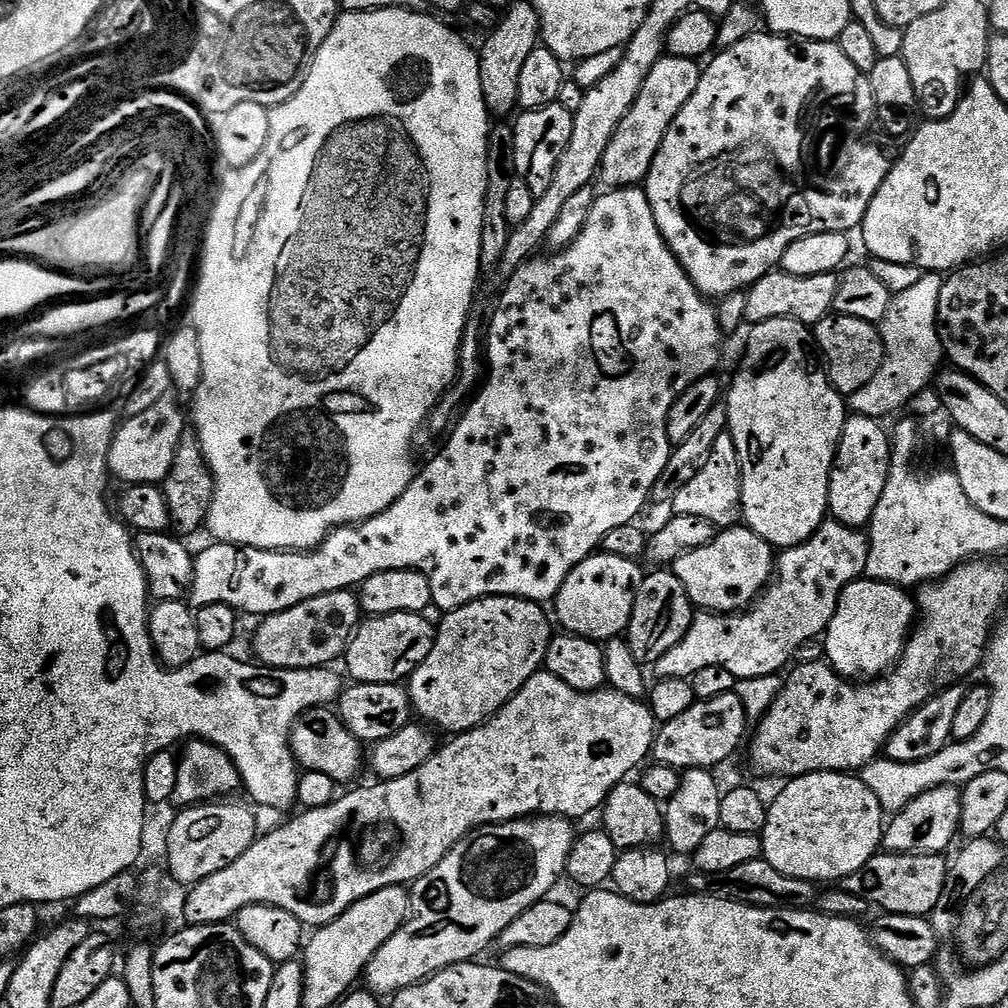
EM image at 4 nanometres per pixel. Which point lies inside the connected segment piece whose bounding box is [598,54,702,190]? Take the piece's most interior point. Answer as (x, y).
(627, 161)

